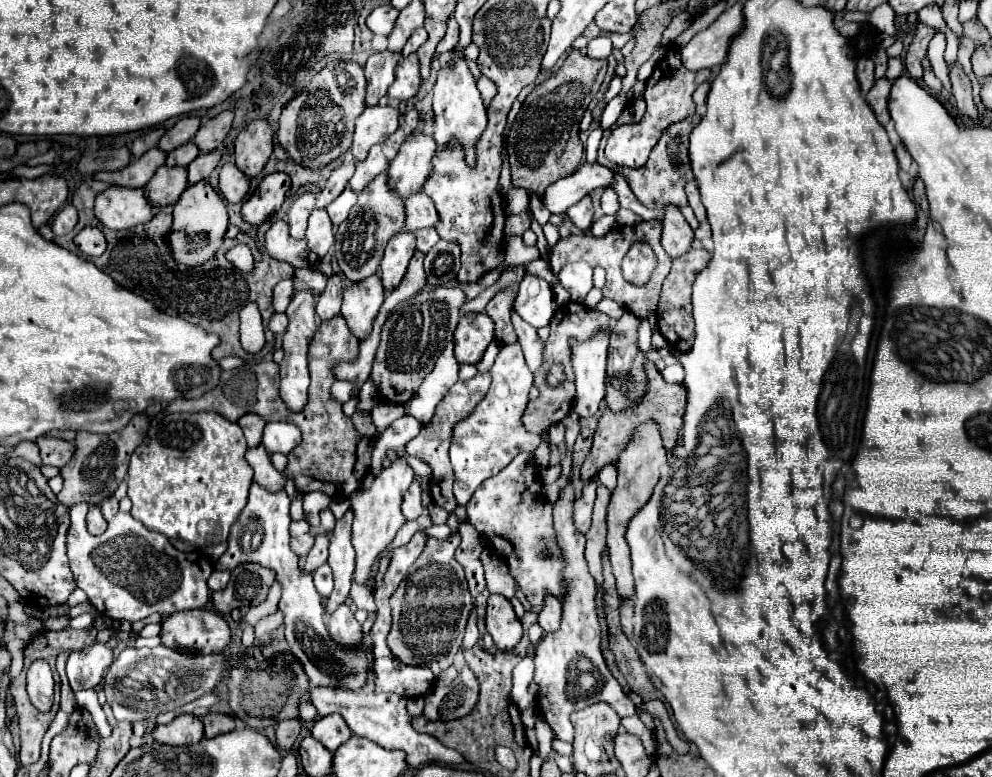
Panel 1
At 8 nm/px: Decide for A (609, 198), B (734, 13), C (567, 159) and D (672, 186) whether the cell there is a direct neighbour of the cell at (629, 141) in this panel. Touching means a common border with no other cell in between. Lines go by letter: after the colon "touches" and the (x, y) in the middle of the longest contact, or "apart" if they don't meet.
A: apart
B: touches (696, 70)
C: apart
D: touches (650, 152)

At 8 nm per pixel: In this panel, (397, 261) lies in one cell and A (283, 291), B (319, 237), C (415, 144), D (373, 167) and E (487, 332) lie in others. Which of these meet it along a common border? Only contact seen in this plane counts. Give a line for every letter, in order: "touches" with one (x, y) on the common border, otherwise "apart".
A: apart
B: apart
C: apart
D: apart
E: apart

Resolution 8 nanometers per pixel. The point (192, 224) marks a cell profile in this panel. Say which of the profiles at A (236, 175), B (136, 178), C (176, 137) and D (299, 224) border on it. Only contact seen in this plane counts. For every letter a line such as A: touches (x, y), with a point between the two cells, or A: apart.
A: touches (222, 196)
B: apart
C: apart
D: apart

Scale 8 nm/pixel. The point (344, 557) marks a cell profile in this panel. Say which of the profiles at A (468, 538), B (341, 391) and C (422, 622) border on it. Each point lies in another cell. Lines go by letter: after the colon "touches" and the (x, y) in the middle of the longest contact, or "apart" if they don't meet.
A: apart
B: apart
C: apart

